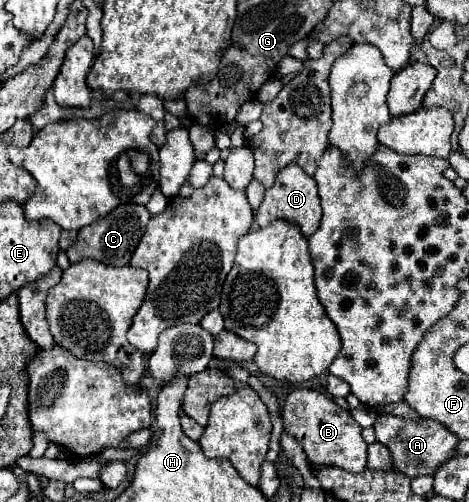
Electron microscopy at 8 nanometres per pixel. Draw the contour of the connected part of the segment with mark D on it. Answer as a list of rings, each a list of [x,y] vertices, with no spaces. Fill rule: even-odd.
[[[288,165],[288,167],[284,167],[284,171],[280,171],[280,175],[276,177],[276,183],[266,191],[264,203],[256,211],[254,219],[256,219],[258,227],[266,227],[276,219],[284,219],[284,221],[290,221],[290,223],[298,225],[304,237],[310,237],[320,225],[322,211],[320,211],[318,201],[320,201],[320,197],[318,197],[316,181],[312,177],[304,175],[304,171],[300,171],[300,167]]]

